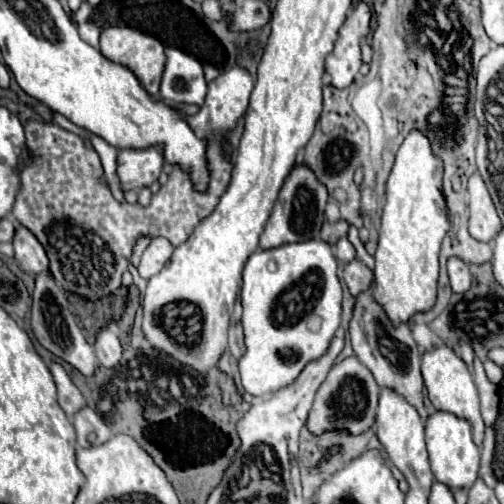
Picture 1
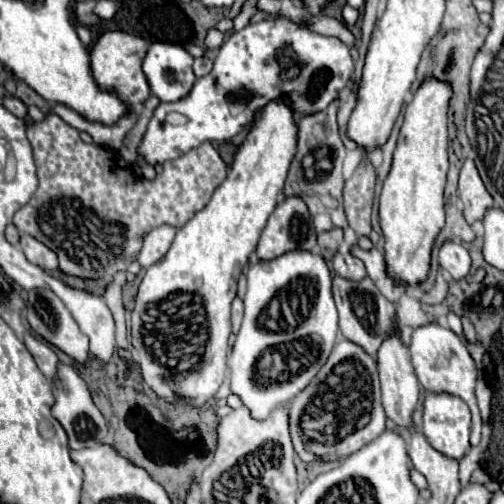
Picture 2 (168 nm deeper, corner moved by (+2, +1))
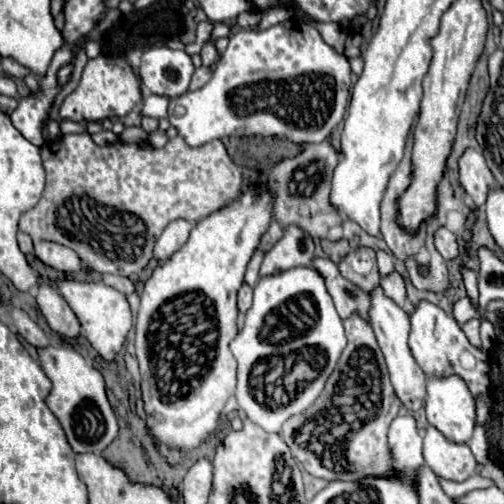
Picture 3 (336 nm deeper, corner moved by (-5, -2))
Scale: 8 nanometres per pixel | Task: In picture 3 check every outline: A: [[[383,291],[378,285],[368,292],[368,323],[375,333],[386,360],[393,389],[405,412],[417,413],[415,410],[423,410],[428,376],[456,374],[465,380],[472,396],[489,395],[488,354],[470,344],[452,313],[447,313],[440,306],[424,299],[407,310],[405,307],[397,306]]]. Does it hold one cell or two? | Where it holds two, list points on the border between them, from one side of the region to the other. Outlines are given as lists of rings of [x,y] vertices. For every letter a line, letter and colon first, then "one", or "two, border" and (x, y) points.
A: two, border (409, 310), (410, 326), (407, 344), (410, 354), (427, 376)

